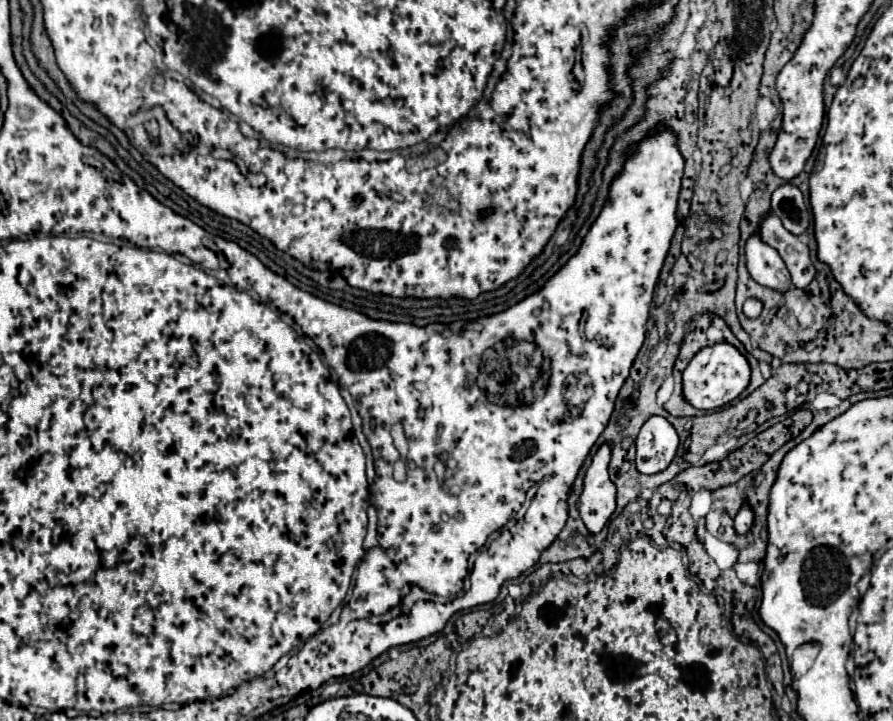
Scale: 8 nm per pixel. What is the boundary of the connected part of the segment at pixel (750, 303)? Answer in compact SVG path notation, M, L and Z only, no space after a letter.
M748 298L748 300L744 302L744 314L746 314L748 318L760 316L760 312L762 312L762 302L760 302L758 298Z

